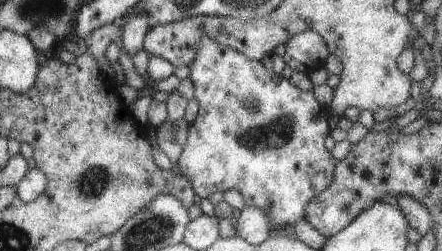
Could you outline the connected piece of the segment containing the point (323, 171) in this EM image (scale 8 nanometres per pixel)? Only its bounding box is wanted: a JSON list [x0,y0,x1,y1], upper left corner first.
[178,35,338,229]

